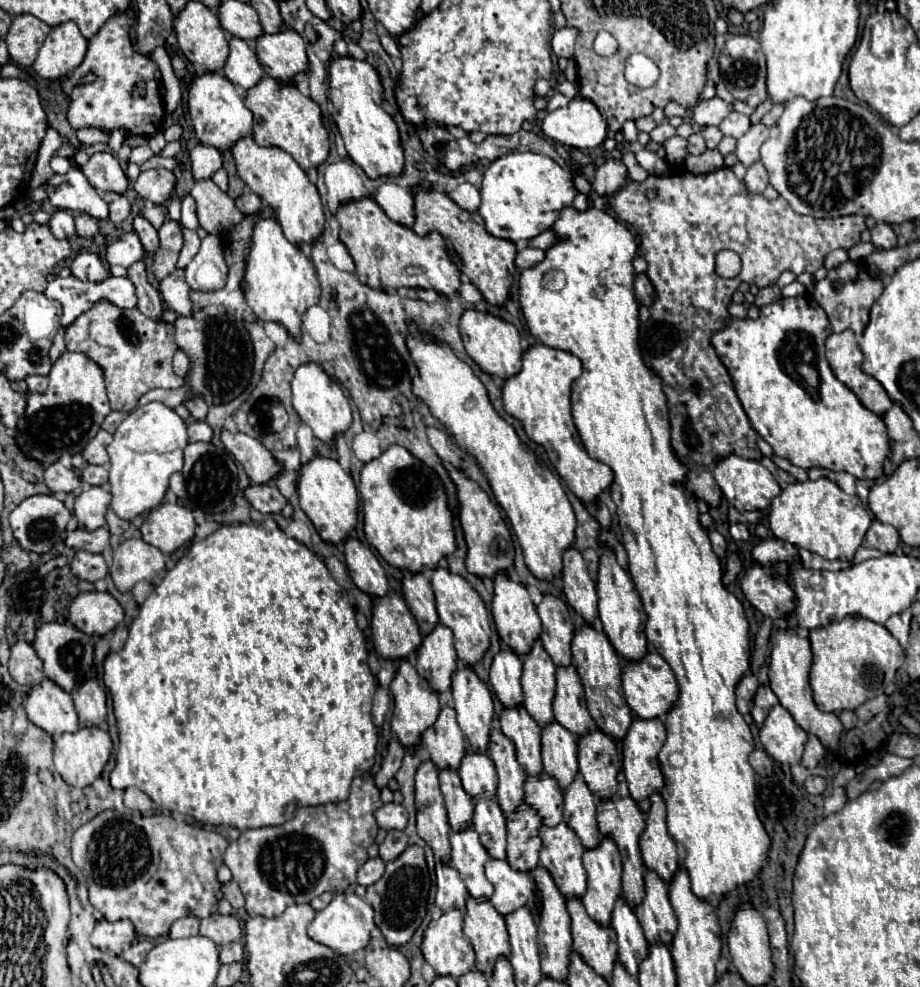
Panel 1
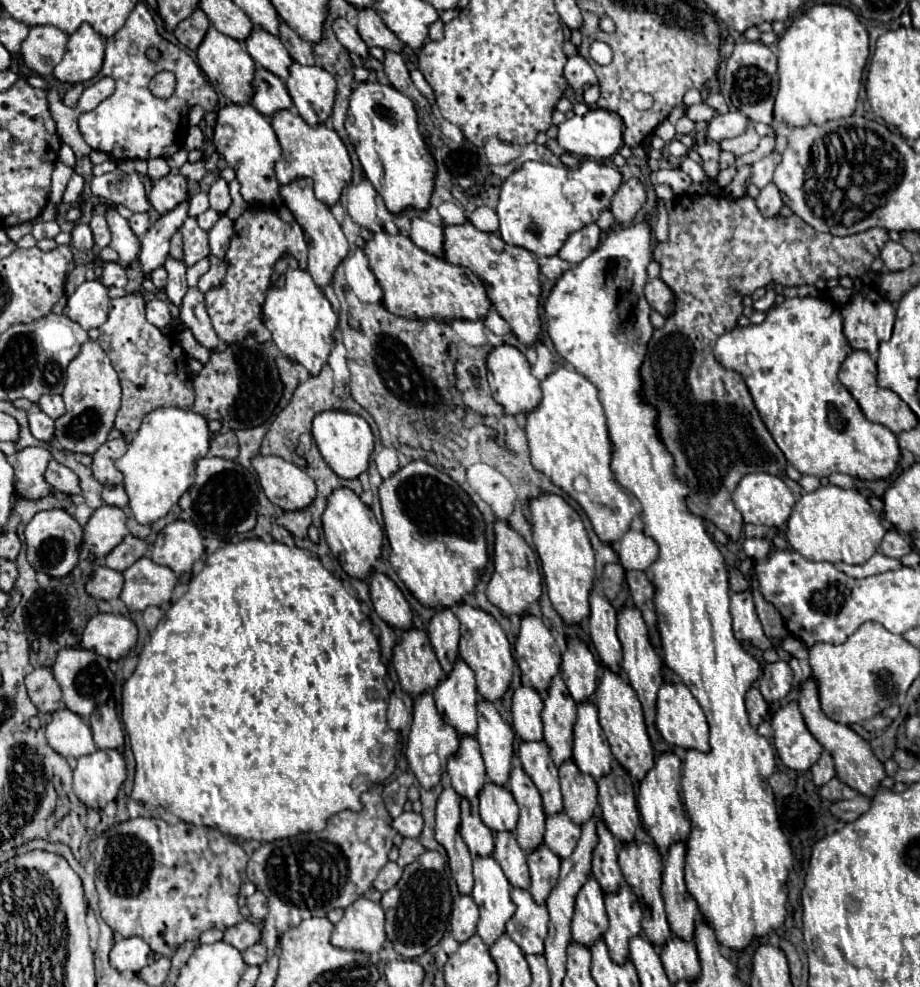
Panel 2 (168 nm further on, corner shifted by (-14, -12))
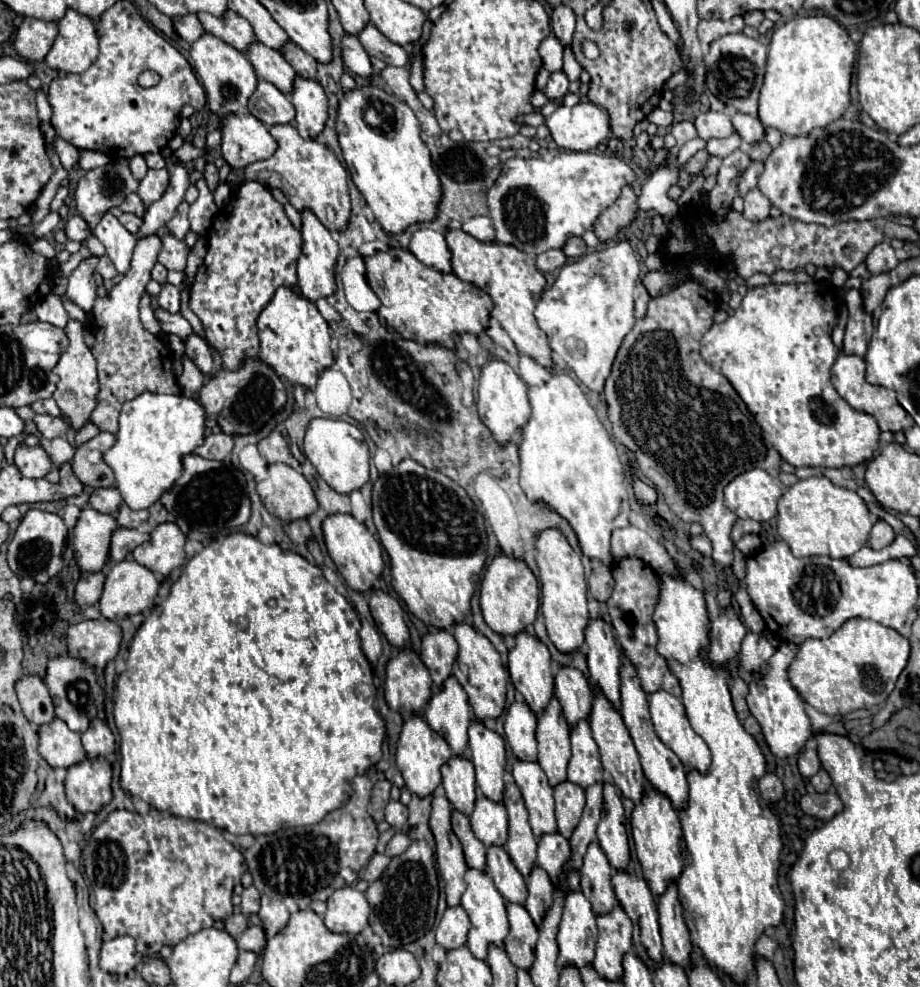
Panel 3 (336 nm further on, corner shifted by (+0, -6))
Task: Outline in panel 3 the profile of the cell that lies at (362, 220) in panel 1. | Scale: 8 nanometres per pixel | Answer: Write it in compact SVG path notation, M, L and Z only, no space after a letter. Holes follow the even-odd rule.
M390 248L386 252L376 250L372 256L364 256L364 264L368 284L382 302L378 317L402 338L454 348L452 334L480 334L488 326L492 300L476 284L464 282L452 272L438 272L402 248Z

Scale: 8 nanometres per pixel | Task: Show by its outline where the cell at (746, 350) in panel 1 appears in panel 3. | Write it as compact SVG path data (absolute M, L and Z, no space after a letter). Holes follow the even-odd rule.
M816 282L766 284L750 288L738 310L726 322L714 324L700 340L702 358L730 380L738 396L760 424L764 440L770 442L782 460L794 468L852 468L870 460L880 446L880 428L876 420L870 414L850 408L830 384L830 366L838 354L838 348L832 342L836 320L834 298Z

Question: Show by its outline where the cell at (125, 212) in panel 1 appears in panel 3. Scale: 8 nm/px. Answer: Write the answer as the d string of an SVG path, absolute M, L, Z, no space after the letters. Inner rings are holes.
M122 214L118 220L120 220L120 224L122 224L128 232L132 232L132 234L136 234L138 228L140 228L140 224L142 224L142 220L140 220L138 216L134 216L134 214Z

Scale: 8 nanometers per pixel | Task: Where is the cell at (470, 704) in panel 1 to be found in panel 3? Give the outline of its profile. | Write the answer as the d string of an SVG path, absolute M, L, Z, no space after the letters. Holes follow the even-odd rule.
M478 718L472 720L468 738L468 756L476 768L476 784L486 798L500 802L504 794L502 776L506 768L504 738L486 728Z

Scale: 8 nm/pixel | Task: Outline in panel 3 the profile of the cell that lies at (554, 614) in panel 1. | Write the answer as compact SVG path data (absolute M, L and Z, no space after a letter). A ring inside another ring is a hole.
M562 666L554 678L554 696L560 700L562 712L570 726L590 714L592 690L580 670Z

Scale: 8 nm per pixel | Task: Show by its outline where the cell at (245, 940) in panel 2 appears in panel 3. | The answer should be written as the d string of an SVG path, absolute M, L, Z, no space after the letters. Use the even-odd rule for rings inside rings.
M236 912L236 914L232 914L230 918L224 920L224 930L230 932L230 936L234 936L234 938L238 938L246 928L248 928L248 920L240 912Z

